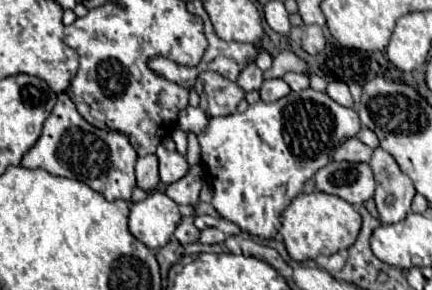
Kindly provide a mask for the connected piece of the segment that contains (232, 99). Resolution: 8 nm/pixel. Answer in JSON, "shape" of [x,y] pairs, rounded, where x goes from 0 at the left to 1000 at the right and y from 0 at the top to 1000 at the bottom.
{"shape":[[[475,245],[456,266],[451,314],[465,334],[461,369],[475,383],[479,403],[544,390],[553,348],[567,334],[567,314],[549,286],[493,245]]]}

